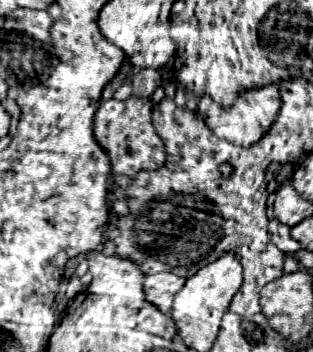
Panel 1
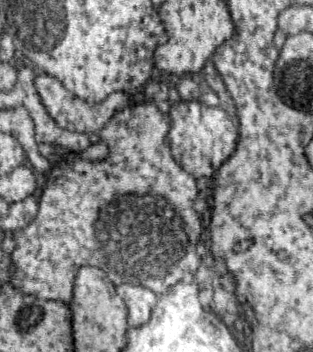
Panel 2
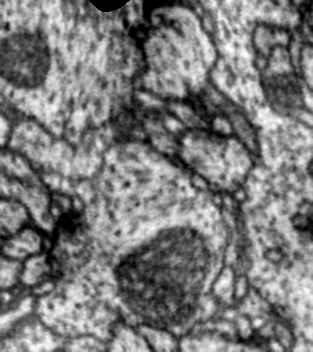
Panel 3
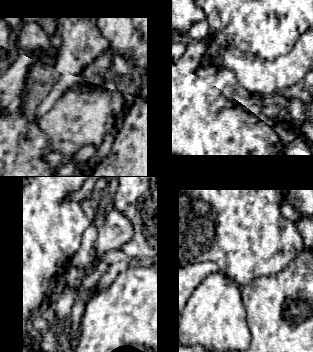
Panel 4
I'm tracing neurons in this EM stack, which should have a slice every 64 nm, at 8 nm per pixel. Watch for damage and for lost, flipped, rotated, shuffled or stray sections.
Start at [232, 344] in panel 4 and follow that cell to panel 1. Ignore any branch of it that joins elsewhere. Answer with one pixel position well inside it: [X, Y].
[206, 296]

